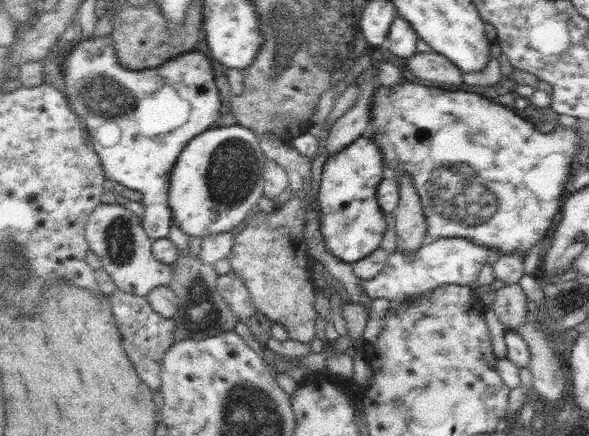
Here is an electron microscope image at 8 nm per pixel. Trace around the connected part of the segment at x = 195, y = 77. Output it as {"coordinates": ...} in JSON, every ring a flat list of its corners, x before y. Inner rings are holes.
{"coordinates":[[97,33,77,43,62,61,62,69,67,102,91,136,104,177,123,187,140,191,143,194,140,205,144,207,141,221,146,234,152,241,168,237,169,228,174,224,173,212,168,204,173,166,187,143,214,126,221,115,220,92,215,84,211,63,203,52,193,50,168,59,159,67,133,71,133,68,126,68,117,61,114,43,109,35]]}

